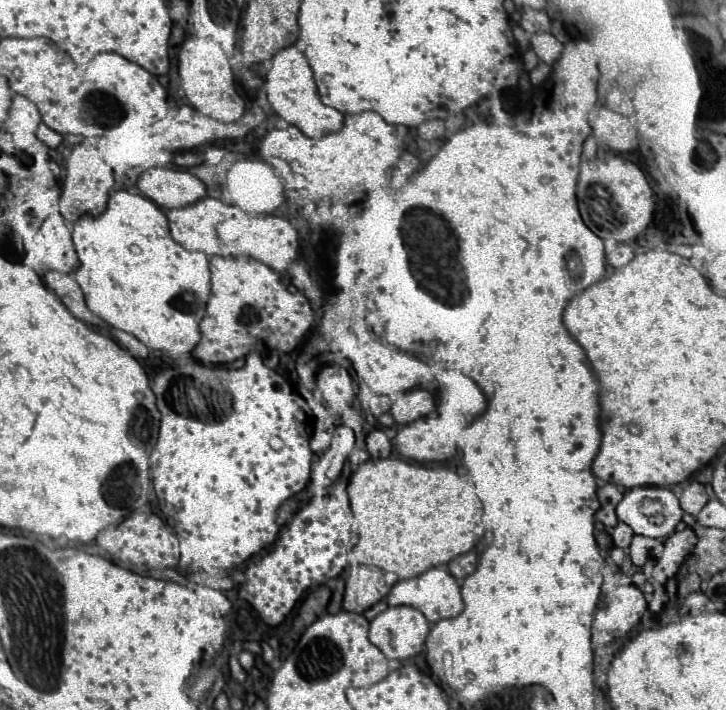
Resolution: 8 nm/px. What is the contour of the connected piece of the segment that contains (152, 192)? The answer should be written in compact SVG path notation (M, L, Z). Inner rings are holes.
M149 168L141 174L137 188L143 196L161 204L161 208L179 208L199 200L205 194L205 184L177 168Z

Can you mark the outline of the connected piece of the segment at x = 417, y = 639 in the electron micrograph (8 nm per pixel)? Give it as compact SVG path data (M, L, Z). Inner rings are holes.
M389 606L371 620L369 642L391 660L407 660L423 652L429 628L431 624L417 608Z

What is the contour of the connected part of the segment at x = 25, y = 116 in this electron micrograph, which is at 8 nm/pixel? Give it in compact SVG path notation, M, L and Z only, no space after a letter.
M15 94L13 102L11 102L7 126L15 132L35 132L39 122L41 122L41 114L39 114L37 106L31 100L27 100L25 96Z

